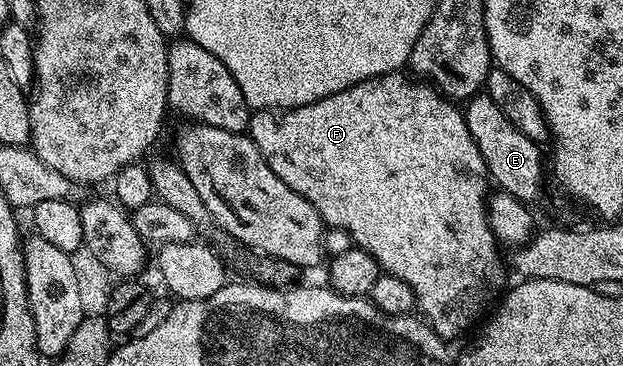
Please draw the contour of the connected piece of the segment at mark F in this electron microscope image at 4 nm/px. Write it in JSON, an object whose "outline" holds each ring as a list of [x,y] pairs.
{"outline":[[[404,73],[379,75],[358,85],[350,85],[330,97],[322,97],[322,101],[314,101],[310,105],[256,111],[248,120],[246,134],[254,141],[258,153],[262,153],[266,165],[270,165],[270,169],[274,169],[274,173],[278,173],[278,177],[282,177],[282,181],[286,181],[286,185],[294,189],[294,193],[302,193],[302,197],[306,197],[306,201],[310,201],[310,205],[318,209],[328,227],[346,229],[346,233],[352,235],[353,244],[368,253],[377,262],[381,272],[402,277],[402,281],[406,281],[406,285],[414,289],[416,305],[424,322],[429,323],[434,333],[438,333],[446,341],[453,341],[452,339],[458,338],[483,313],[484,306],[492,298],[495,300],[505,290],[506,263],[505,260],[504,263],[500,260],[500,255],[496,252],[498,244],[488,224],[490,176],[486,169],[486,161],[482,161],[482,153],[478,153],[478,145],[470,137],[470,129],[464,120],[463,110],[427,82],[417,81],[405,75]]]}

